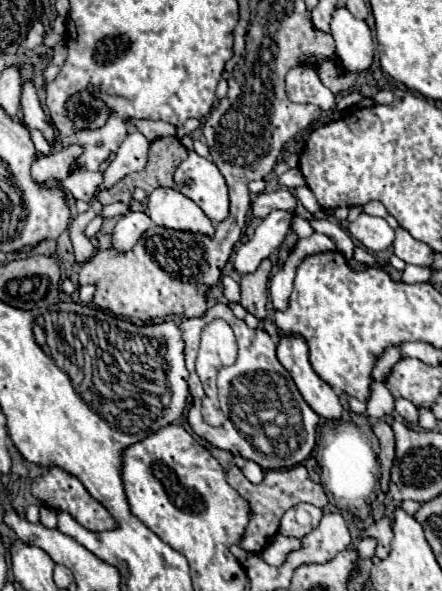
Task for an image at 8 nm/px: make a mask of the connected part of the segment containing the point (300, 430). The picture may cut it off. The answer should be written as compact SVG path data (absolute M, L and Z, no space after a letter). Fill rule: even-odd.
M216 304L212 306L204 318L190 318L180 320L178 328L182 332L184 340L184 356L186 356L186 368L190 372L188 388L192 394L192 408L188 412L188 424L190 428L204 440L208 440L212 446L228 450L236 454L236 450L256 464L260 464L264 470L274 468L290 468L296 464L302 464L314 444L316 444L316 428L318 428L318 414L304 402L300 396L294 380L286 372L286 368L278 362L276 356L277 344L266 334L262 328L248 328L244 320L236 318L228 304ZM222 318L230 324L238 338L238 358L232 366L218 370L218 400L220 408L226 414L226 422L220 428L208 426L202 420L200 414L200 400L202 400L202 382L194 370L198 346L200 346L200 334L206 324L212 320Z

